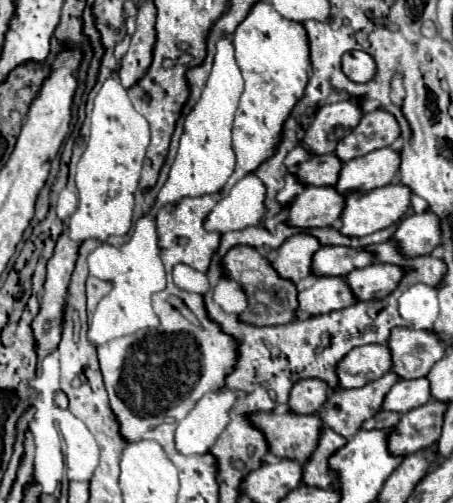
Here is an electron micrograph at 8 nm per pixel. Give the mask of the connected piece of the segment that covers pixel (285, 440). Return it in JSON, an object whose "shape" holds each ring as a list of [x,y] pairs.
{"shape":[[[260,412],[252,422],[264,432],[270,452],[282,458],[306,464],[316,450],[320,432],[324,428],[318,414],[274,414]]]}

